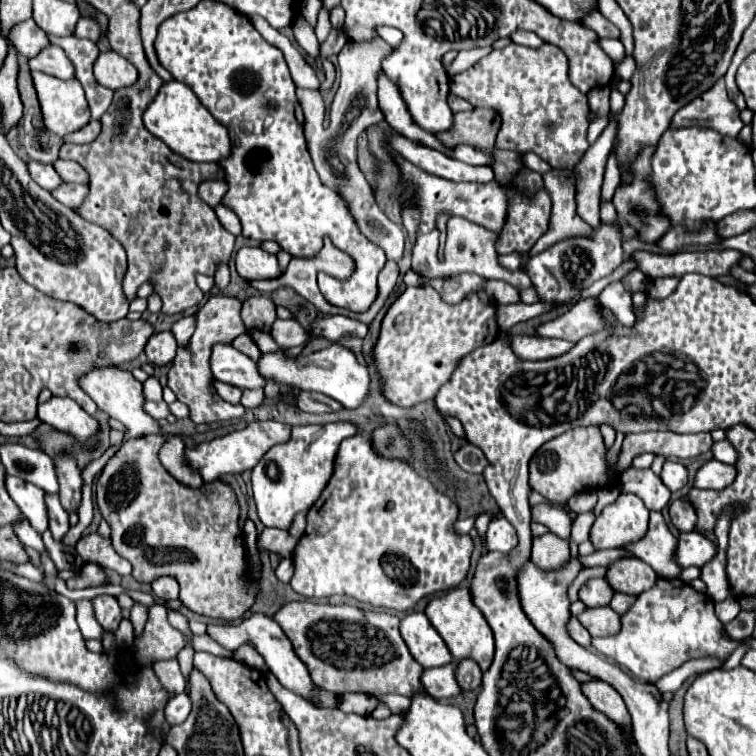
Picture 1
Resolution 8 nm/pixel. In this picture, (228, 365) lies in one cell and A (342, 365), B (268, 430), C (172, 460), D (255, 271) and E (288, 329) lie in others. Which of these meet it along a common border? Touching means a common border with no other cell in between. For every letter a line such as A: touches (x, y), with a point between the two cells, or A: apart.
A: touches (258, 372)
B: apart
C: apart
D: apart
E: apart

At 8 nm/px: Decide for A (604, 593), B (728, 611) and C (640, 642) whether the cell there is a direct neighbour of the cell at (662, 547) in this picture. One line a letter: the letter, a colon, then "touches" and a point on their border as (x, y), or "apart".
A: apart
B: apart
C: touches (669, 578)

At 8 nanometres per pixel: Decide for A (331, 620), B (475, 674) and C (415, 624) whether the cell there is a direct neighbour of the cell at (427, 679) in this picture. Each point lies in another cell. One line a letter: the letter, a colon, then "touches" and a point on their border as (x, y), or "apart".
A: touches (420, 680)
B: touches (455, 677)
C: touches (438, 666)

